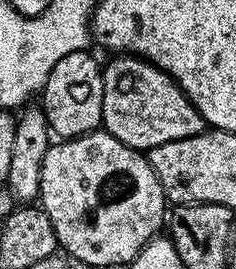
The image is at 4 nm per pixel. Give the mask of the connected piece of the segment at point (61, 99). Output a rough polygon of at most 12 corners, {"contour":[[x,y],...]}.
{"contour":[[80,50],[47,76],[39,105],[58,139],[101,126],[102,63]]}

